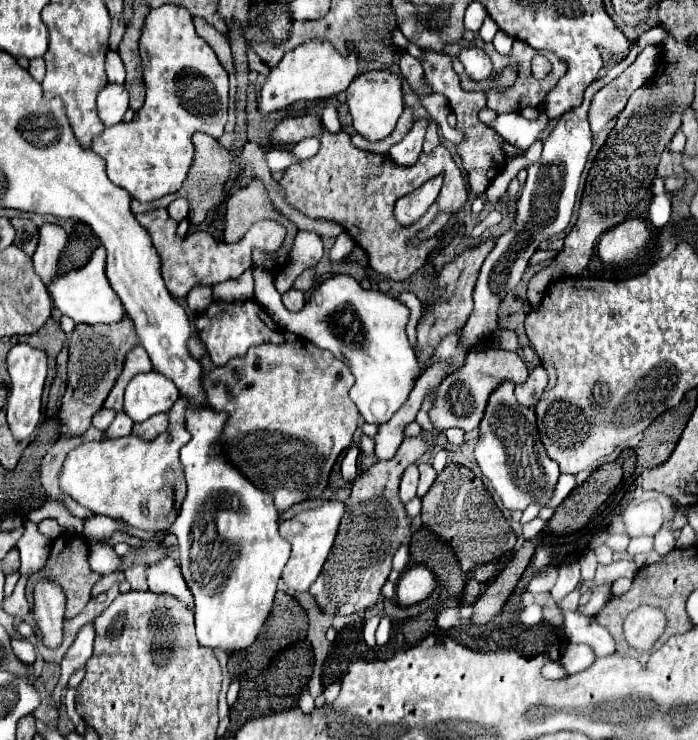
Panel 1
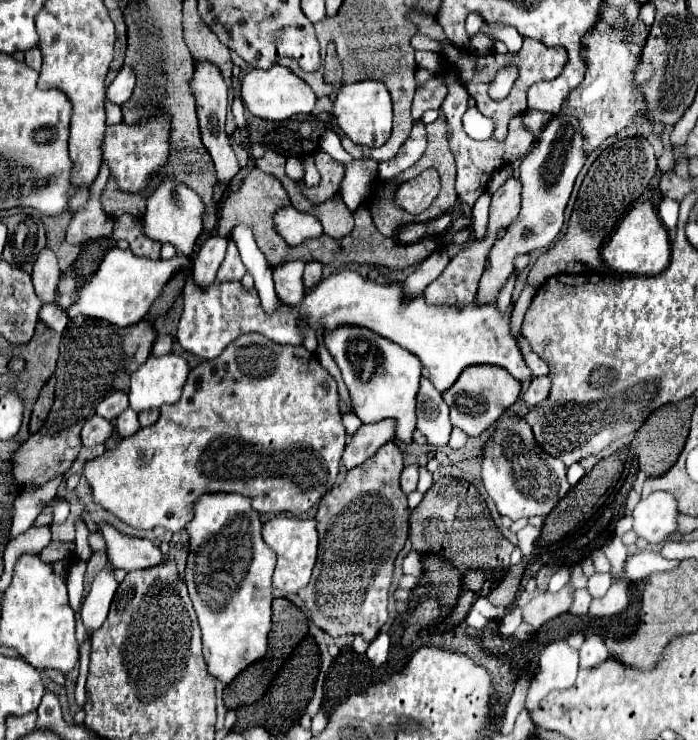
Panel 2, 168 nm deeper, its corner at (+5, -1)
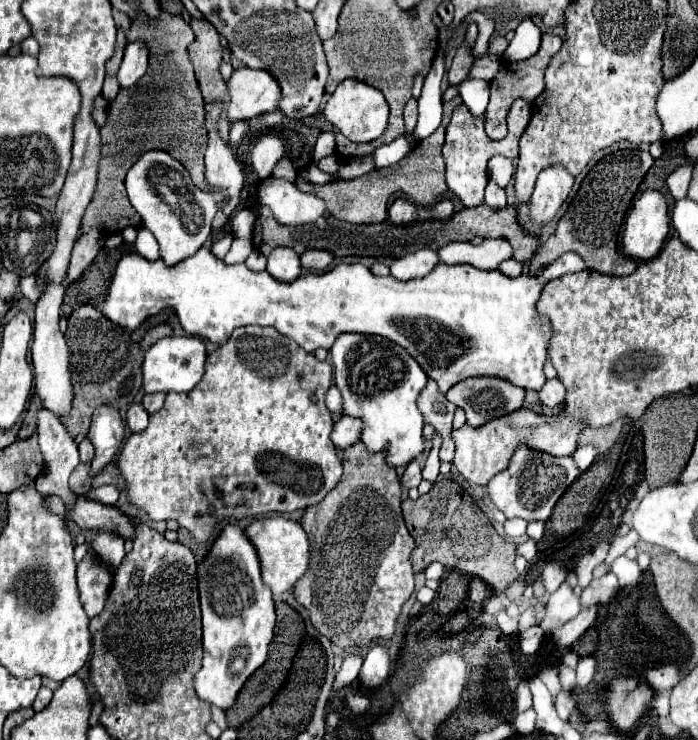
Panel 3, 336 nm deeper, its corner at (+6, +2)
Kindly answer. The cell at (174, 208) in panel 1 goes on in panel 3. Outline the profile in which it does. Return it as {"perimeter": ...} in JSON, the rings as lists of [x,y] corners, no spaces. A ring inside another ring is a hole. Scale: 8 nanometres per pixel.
{"perimeter":[[[154,150],[144,154],[126,174],[126,190],[132,206],[142,216],[142,224],[156,236],[160,244],[160,258],[172,266],[182,262],[184,258],[196,254],[202,248],[206,238],[210,236],[210,224],[216,214],[218,196],[214,192],[200,192],[192,180],[188,170],[172,158],[168,152]],[[178,214],[194,214],[194,232],[188,232],[182,218]]]}

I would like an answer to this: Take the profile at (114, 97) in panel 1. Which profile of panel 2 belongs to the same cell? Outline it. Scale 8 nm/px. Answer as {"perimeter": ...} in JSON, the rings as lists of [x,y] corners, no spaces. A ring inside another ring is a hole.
{"perimeter":[[[123,67],[119,71],[119,75],[115,77],[115,81],[107,87],[107,101],[115,103],[115,105],[123,105],[125,101],[129,101],[131,93],[133,93],[133,85],[135,85],[135,73],[131,67]]]}

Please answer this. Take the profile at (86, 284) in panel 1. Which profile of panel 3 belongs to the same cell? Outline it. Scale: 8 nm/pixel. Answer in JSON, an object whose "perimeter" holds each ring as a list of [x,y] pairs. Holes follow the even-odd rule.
{"perimeter":[[[200,248],[194,256],[178,262],[176,266],[166,266],[160,260],[146,260],[140,254],[132,252],[122,256],[116,266],[112,286],[106,302],[98,306],[114,324],[120,328],[136,330],[150,316],[156,316],[164,308],[174,308],[181,319],[181,326],[186,334],[202,336],[212,344],[224,344],[234,328],[260,324],[272,326],[280,334],[298,342],[306,352],[316,348],[330,348],[334,340],[344,332],[358,334],[378,334],[384,336],[402,348],[406,348],[416,362],[424,368],[428,378],[432,378],[440,392],[448,392],[460,380],[472,376],[494,376],[510,380],[516,386],[526,390],[540,390],[546,382],[544,362],[548,360],[548,344],[552,336],[552,326],[548,318],[542,318],[536,310],[536,302],[542,294],[542,286],[554,278],[564,276],[566,272],[586,270],[584,260],[574,254],[562,254],[556,262],[546,266],[540,276],[522,274],[518,278],[508,278],[498,270],[478,270],[470,264],[444,264],[438,262],[432,272],[422,278],[400,282],[394,276],[374,276],[362,264],[338,264],[328,272],[304,272],[296,282],[280,282],[272,278],[266,270],[254,272],[248,270],[244,262],[236,266],[226,266],[216,258],[210,248]]]}

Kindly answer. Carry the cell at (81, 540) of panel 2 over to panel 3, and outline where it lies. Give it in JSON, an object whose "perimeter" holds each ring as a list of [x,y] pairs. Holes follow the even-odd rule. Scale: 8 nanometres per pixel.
{"perimeter":[[[46,408],[38,410],[36,432],[38,432],[40,450],[42,450],[42,456],[44,456],[44,466],[46,466],[44,474],[40,474],[40,478],[36,478],[36,490],[40,490],[40,494],[44,494],[44,496],[46,494],[58,494],[58,496],[62,496],[64,504],[70,506],[72,500],[74,500],[74,492],[68,488],[68,476],[80,464],[80,460],[78,460],[78,444],[68,434],[68,430],[62,426],[60,418],[54,416]]]}

